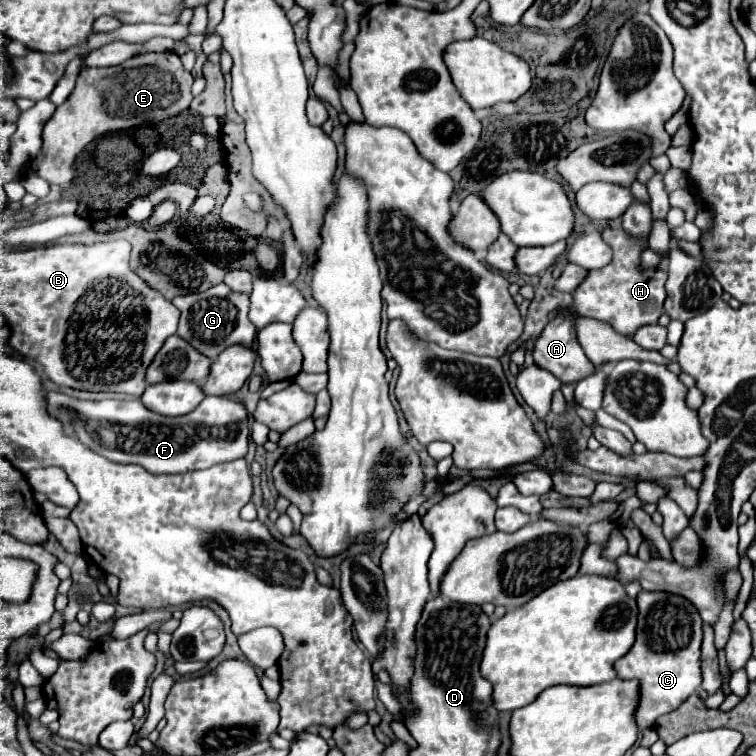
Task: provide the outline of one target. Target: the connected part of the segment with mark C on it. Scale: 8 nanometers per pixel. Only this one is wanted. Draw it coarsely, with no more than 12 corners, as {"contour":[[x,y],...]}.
{"contour":[[640,591],[636,643],[640,679],[652,727],[700,687],[704,621],[688,599]]}

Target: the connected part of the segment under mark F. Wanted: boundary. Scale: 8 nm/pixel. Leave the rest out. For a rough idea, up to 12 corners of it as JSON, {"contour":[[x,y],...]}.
{"contour":[[206,397],[184,417],[140,399],[48,411],[84,445],[154,475],[236,461],[248,411]]}

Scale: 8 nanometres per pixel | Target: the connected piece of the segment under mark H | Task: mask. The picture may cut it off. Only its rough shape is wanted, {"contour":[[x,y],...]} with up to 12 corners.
{"contour":[[604,231],[614,259],[588,273],[574,309],[622,335],[664,313],[664,269],[644,241]]}

